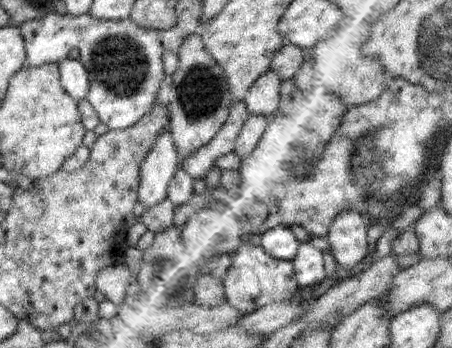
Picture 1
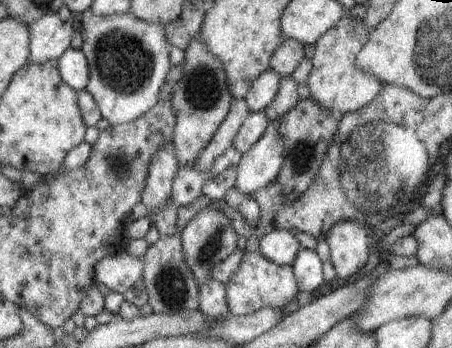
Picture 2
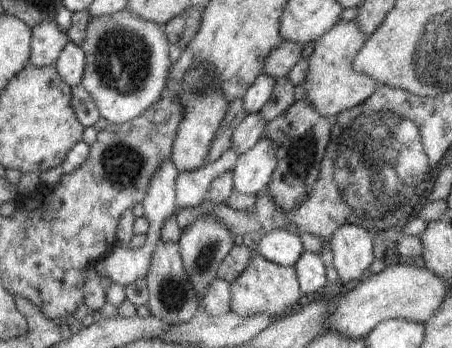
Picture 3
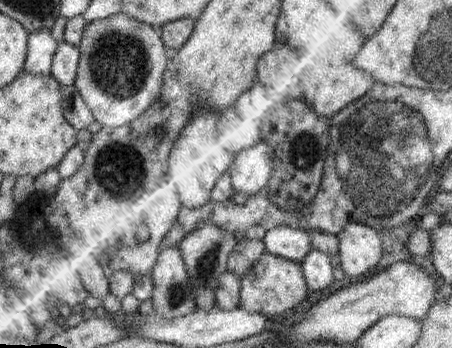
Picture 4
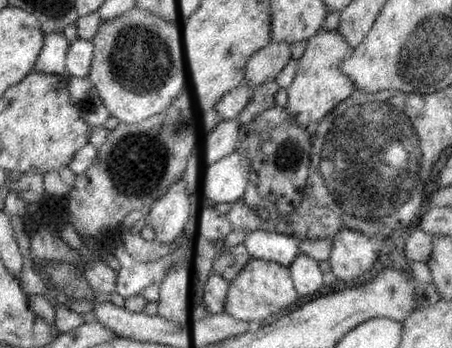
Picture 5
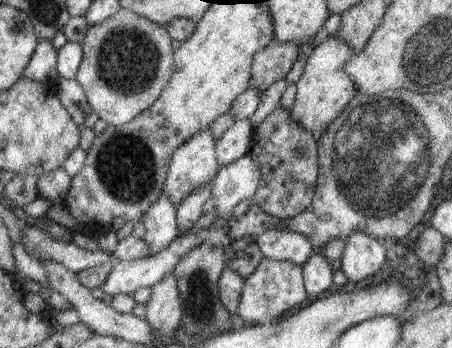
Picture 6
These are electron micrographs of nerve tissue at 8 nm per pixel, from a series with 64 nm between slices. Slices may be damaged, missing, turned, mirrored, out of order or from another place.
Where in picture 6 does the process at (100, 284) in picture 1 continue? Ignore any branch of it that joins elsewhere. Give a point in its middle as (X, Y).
(159, 221)

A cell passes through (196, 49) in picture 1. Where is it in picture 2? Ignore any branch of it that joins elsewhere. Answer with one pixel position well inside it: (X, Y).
(202, 100)

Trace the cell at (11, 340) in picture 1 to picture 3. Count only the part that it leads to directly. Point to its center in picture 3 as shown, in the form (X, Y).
(40, 334)

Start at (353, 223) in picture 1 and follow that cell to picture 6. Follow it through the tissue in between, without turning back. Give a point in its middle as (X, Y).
(362, 256)

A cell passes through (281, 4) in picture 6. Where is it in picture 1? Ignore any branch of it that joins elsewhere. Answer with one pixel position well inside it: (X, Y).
(310, 17)

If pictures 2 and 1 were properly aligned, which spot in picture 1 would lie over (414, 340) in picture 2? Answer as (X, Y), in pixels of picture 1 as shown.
(417, 336)

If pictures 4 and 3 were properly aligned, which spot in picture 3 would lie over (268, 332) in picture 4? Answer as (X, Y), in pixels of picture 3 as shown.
(264, 335)

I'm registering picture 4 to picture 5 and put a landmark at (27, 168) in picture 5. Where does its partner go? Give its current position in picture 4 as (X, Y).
(18, 172)

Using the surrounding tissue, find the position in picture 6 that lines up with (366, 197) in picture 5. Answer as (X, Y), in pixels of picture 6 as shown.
(373, 196)

